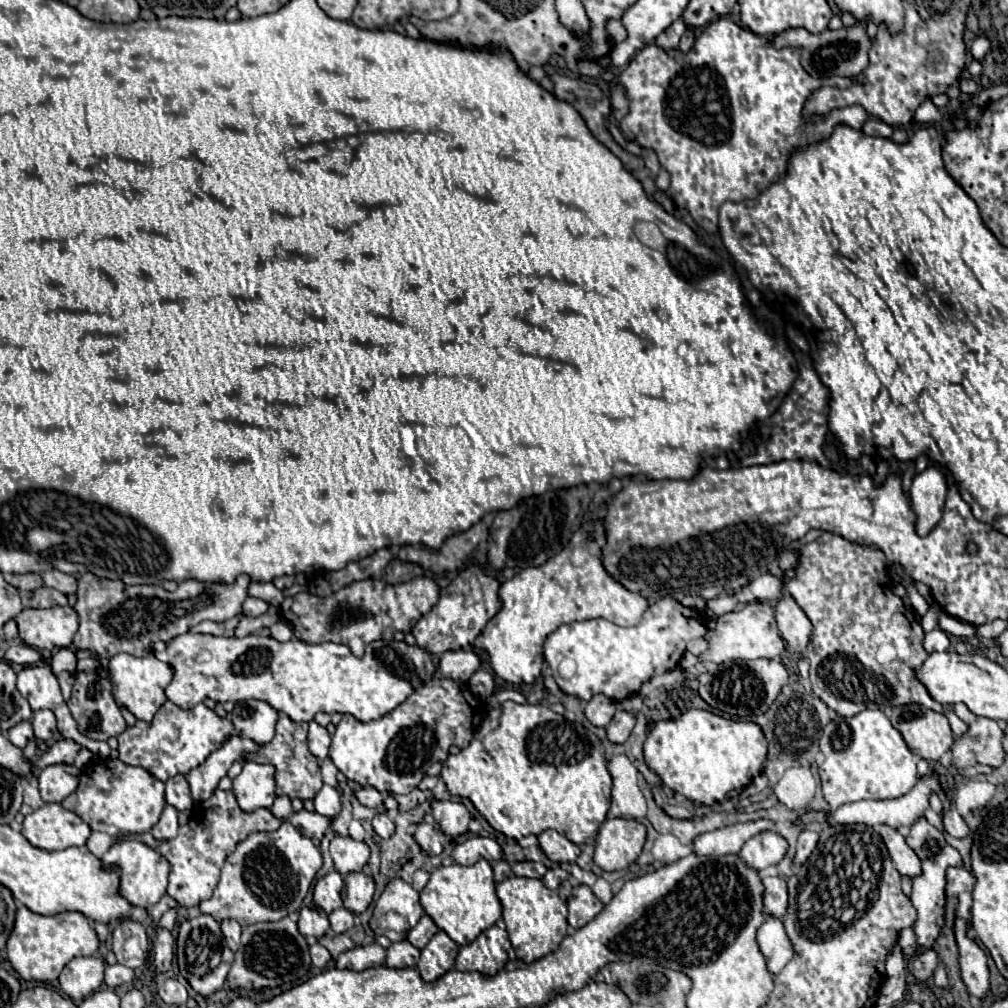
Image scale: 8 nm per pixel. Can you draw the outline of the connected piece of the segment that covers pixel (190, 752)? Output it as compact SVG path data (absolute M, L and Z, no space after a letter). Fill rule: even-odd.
M163 702L151 722L137 720L135 726L127 726L119 740L119 760L131 766L141 766L149 770L161 782L167 782L175 774L187 774L207 760L207 756L223 746L229 736L235 734L233 722L229 718L219 718L215 710L205 704L197 704L189 710L175 706L173 702Z

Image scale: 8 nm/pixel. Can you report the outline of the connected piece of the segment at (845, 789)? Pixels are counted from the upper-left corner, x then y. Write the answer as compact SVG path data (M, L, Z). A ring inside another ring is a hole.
M863 710L851 718L837 716L823 728L819 748L825 756L819 766L821 786L831 810L855 800L899 798L919 780L915 754L881 710Z

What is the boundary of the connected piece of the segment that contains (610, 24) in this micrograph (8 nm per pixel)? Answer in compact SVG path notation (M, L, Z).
M607 20L607 34L609 34L609 38L611 38L615 44L617 44L617 42L623 42L625 36L627 36L627 32L625 32L625 28L621 26L619 20Z

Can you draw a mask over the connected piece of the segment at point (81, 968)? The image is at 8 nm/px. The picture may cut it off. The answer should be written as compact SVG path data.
M89 956L89 958L73 958L61 972L59 984L61 990L73 998L73 1000L83 1000L85 996L93 994L95 990L101 988L103 984L103 968L105 962L99 956Z

